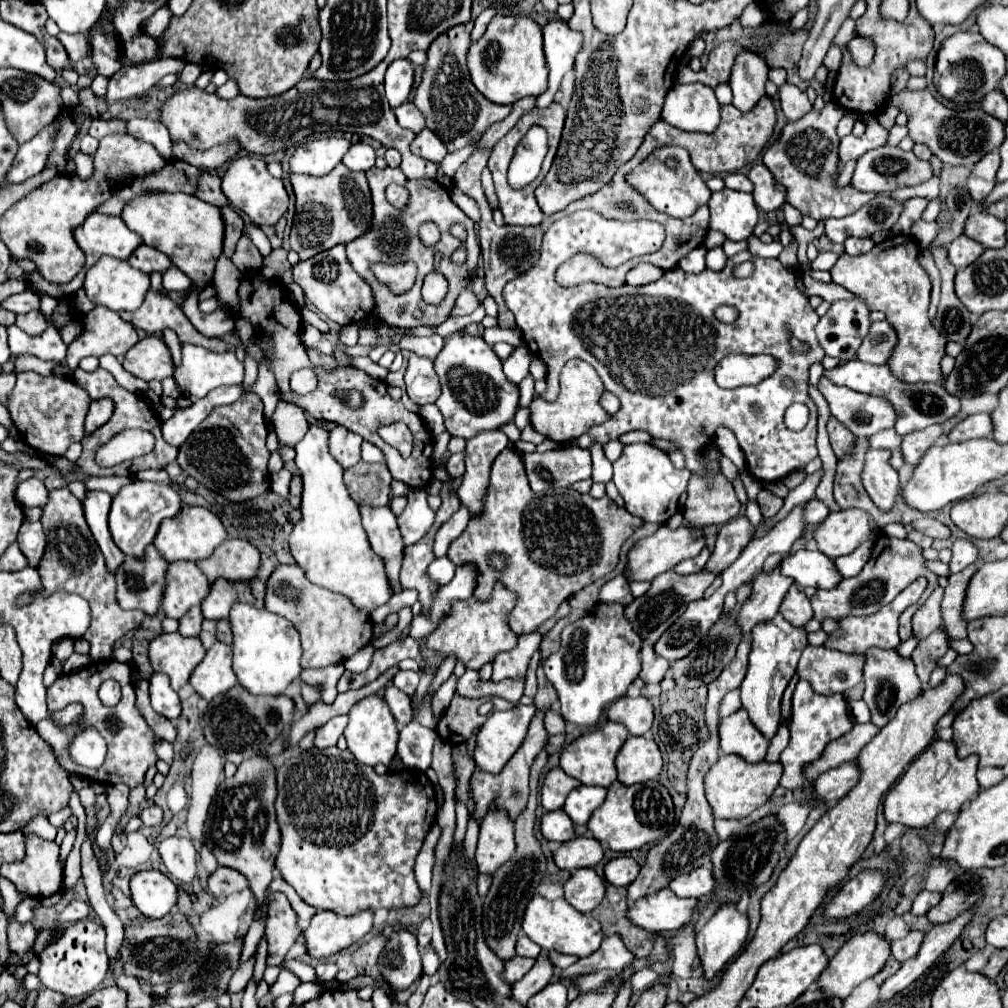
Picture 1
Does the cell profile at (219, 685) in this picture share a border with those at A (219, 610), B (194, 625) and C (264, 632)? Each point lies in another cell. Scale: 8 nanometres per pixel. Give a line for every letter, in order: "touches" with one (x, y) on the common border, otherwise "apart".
A: apart
B: apart
C: touches (232, 666)

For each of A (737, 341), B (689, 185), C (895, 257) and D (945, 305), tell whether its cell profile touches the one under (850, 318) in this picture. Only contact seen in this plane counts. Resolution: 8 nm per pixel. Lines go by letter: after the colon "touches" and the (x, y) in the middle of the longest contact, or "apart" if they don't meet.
A: touches (818, 338)
B: apart
C: touches (865, 300)
D: apart

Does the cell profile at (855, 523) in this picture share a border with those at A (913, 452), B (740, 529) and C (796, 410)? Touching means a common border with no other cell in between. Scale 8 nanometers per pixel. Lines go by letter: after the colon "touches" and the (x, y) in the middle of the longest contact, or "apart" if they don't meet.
A: apart
B: apart
C: apart

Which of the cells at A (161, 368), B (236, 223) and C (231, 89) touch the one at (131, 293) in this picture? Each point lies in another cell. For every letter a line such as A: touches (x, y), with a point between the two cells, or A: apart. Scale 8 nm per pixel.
A: apart
B: apart
C: apart

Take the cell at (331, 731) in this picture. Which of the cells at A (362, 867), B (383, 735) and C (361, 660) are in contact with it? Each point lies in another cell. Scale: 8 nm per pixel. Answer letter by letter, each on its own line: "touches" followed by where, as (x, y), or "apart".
A: touches (324, 748)
B: touches (346, 724)
C: apart

